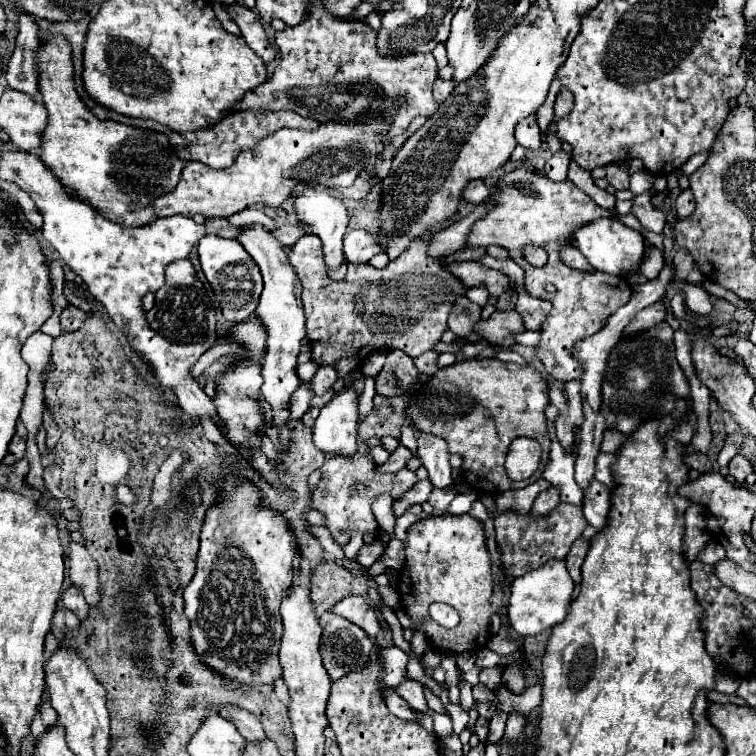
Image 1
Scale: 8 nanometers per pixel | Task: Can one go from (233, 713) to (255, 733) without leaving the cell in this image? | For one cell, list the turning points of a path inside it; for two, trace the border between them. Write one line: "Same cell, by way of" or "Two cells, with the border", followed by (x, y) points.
Same cell, by way of (246, 721)

